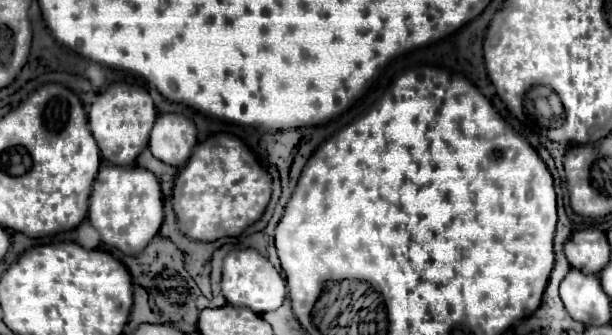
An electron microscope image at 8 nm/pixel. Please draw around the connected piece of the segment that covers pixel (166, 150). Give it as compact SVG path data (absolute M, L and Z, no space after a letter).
M160 114L152 134L150 134L150 150L152 154L170 164L184 166L190 158L190 152L196 144L196 126L182 114Z

